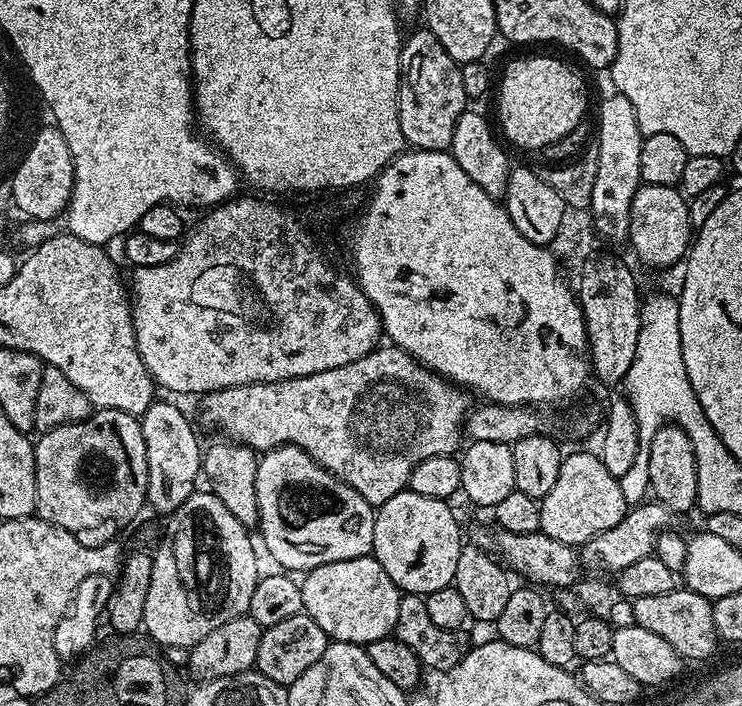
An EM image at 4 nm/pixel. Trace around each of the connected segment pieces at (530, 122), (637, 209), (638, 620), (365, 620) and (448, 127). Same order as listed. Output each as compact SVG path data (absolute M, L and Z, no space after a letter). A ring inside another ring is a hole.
M528 56L525 60L512 60L504 68L504 77L499 77L498 80L498 92L500 88L500 124L504 127L503 139L507 141L509 145L517 144L520 148L529 148L529 150L535 150L542 146L550 146L550 142L558 142L558 138L566 138L566 134L570 134L570 130L581 127L582 121L580 120L584 116L584 111L588 108L588 90L590 94L590 88L584 85L584 80L571 68L568 64L563 64L560 60L555 60L552 56Z
M643 183L639 186L630 208L629 245L648 266L664 268L687 255L692 240L687 199L675 186L654 186Z
M678 586L666 594L649 594L647 598L633 600L632 619L638 626L664 638L685 661L704 660L716 652L718 635L714 624L713 601L689 588Z
M371 554L350 558L348 561L328 562L325 565L310 569L303 573L300 589L302 590L305 614L314 618L314 622L318 622L318 626L322 626L329 641L341 640L342 642L367 646L378 638L386 638L395 633L398 622L398 602L402 593L390 578L390 574L386 574L386 570L382 570L382 566Z
M420 26L417 32L407 33L400 45L400 97L398 98L398 122L402 126L404 143L409 149L418 152L447 152L451 149L454 138L454 126L458 126L458 118L469 107L470 101L462 86L460 65L446 50L442 50L442 42L434 38L434 34L426 26Z

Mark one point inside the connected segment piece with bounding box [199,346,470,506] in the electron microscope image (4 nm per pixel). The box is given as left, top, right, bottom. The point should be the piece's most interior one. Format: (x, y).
(368, 423)

